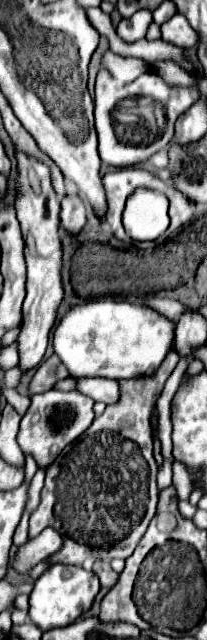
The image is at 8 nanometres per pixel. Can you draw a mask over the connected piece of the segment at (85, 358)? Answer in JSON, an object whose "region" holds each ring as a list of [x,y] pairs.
{"region":[[[101,298],[73,306],[55,328],[55,354],[77,378],[109,378],[129,380],[139,376],[153,376],[165,356],[173,348],[175,320],[159,314],[145,304],[131,304],[125,300]]]}

